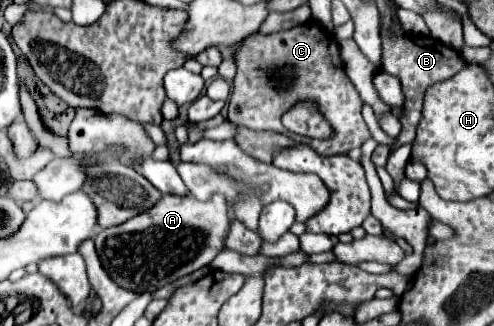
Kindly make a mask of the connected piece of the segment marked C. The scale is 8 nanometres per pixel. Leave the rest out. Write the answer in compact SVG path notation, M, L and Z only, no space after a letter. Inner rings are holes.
M308 20L296 28L274 34L252 34L238 44L234 62L238 72L228 104L230 122L250 130L272 130L286 134L296 142L310 144L322 156L346 154L370 138L368 126L362 118L364 102L344 72L340 44L318 22ZM298 102L314 102L320 108L320 114L332 126L332 138L302 138L282 126L284 112L288 112Z

